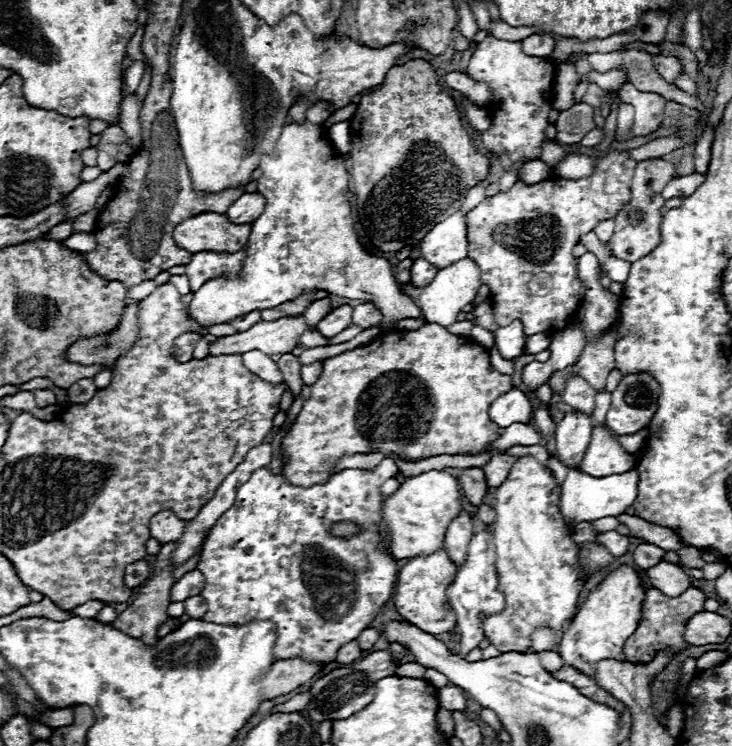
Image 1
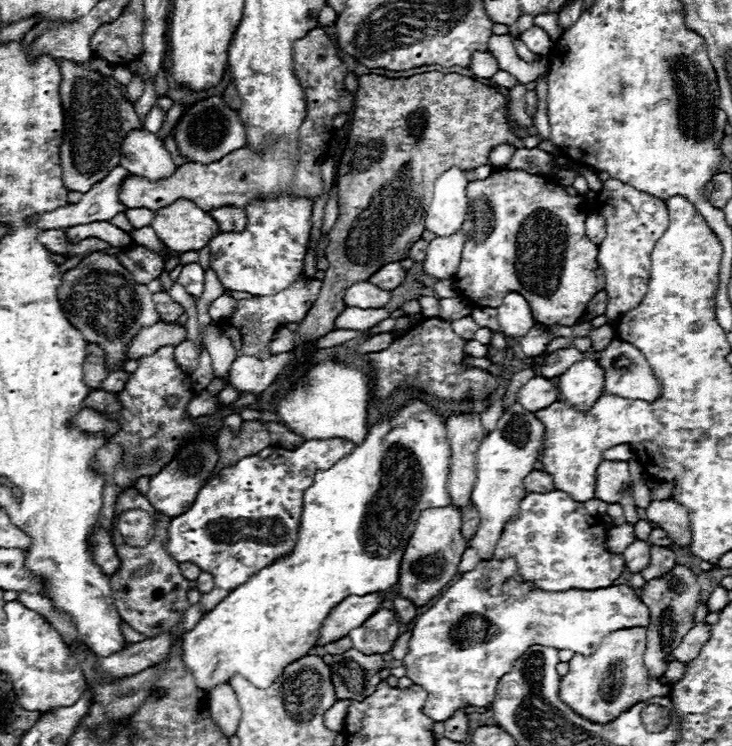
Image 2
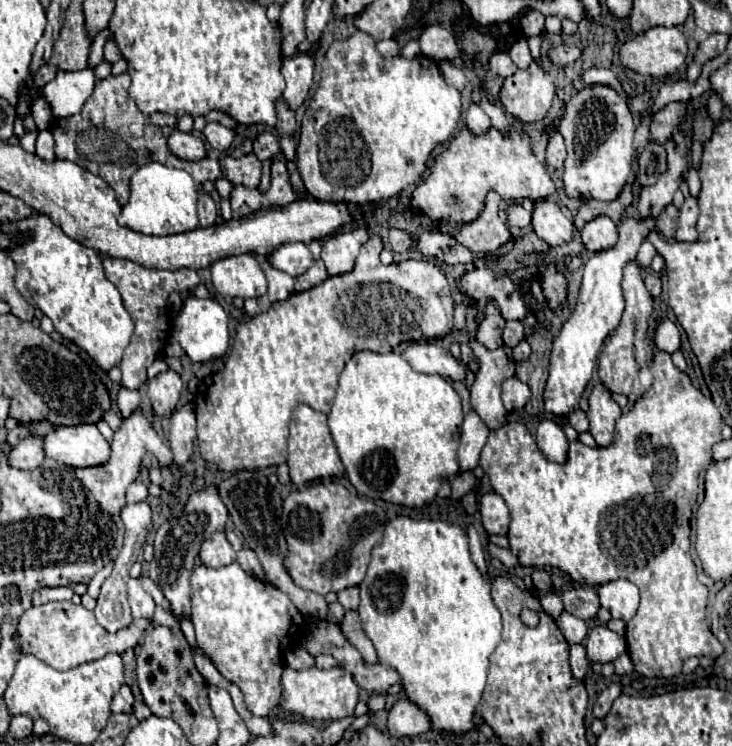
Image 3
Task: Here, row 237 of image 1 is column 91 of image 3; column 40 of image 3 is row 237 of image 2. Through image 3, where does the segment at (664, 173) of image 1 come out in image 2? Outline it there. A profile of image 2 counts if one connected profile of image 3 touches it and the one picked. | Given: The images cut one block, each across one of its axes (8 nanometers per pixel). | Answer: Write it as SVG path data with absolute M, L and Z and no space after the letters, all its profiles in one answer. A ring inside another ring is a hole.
M614 178L604 182L602 190L596 196L596 206L606 220L606 238L602 240L598 250L598 262L606 272L606 318L616 320L622 312L628 312L632 310L632 306L638 306L646 294L652 268L652 250L670 222L668 208L664 200L638 192L634 186Z

